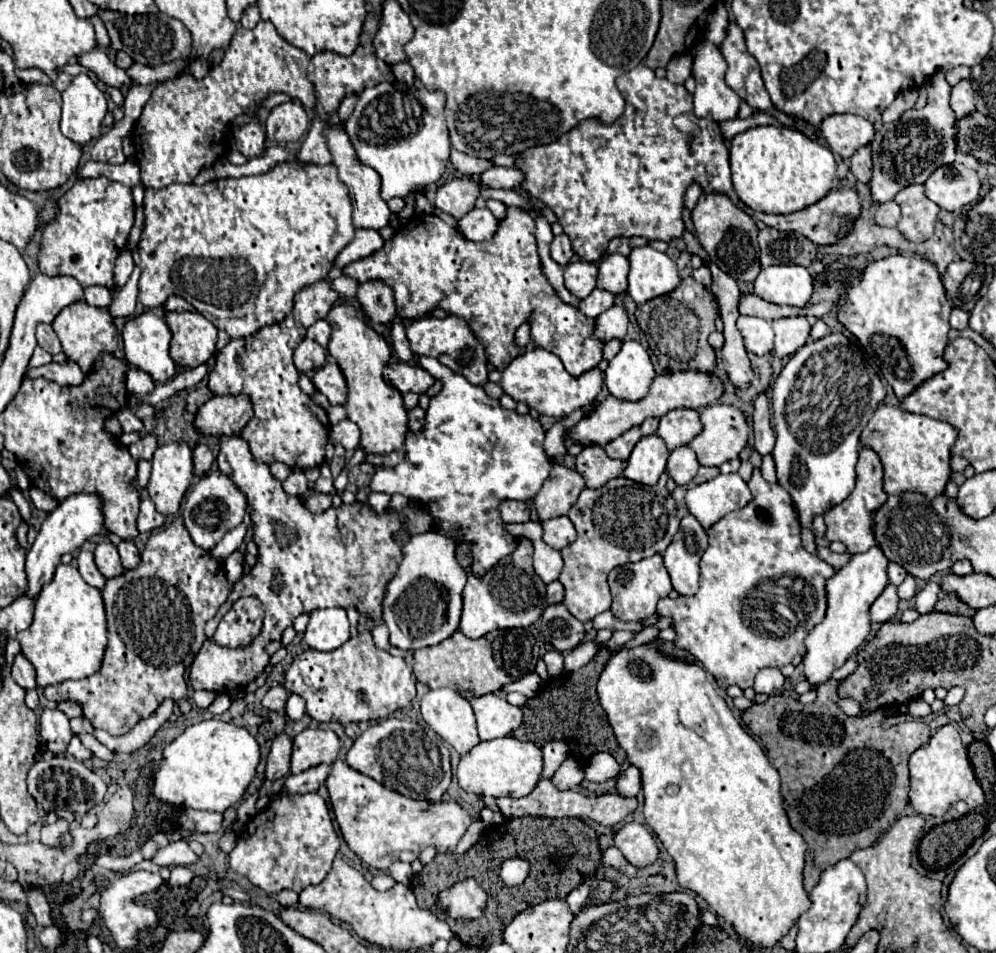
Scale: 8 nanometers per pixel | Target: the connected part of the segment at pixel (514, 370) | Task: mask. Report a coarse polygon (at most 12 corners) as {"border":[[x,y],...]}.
{"border":[[546,350],[524,352],[500,386],[538,414],[564,418],[596,400],[600,368],[572,378]]}

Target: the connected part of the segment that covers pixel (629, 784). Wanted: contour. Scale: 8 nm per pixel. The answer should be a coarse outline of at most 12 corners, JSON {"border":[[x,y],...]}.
{"border":[[628,766],[616,778],[616,794],[634,798],[642,788],[640,772]]}

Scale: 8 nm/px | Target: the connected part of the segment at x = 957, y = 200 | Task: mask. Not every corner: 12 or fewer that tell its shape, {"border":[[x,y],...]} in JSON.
{"border":[[960,162],[926,180],[926,196],[946,212],[980,200],[980,176]]}

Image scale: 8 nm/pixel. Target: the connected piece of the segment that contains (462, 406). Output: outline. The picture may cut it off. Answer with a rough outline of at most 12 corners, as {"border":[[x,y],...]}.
{"border":[[414,356],[444,388],[374,492],[426,506],[484,576],[504,500],[548,478],[544,428]]}

